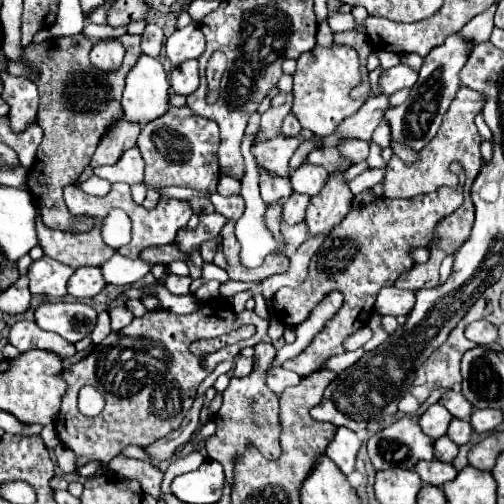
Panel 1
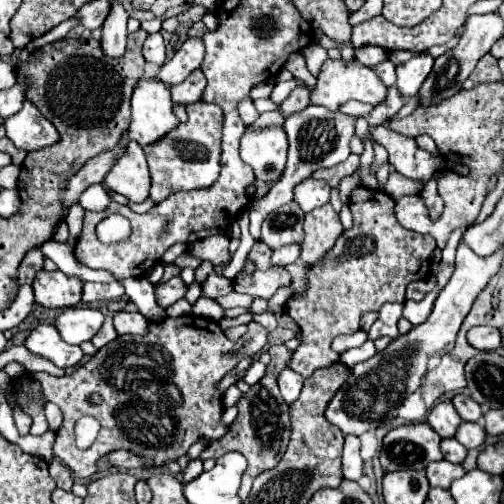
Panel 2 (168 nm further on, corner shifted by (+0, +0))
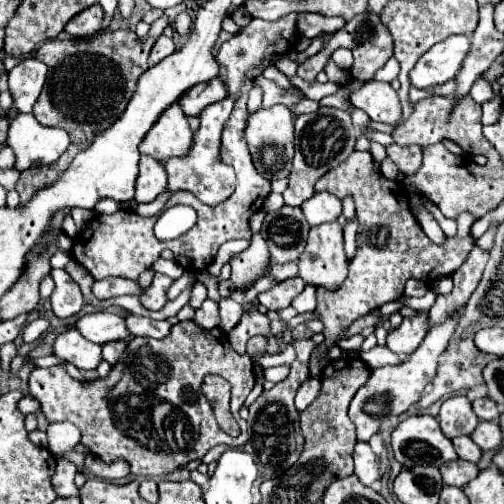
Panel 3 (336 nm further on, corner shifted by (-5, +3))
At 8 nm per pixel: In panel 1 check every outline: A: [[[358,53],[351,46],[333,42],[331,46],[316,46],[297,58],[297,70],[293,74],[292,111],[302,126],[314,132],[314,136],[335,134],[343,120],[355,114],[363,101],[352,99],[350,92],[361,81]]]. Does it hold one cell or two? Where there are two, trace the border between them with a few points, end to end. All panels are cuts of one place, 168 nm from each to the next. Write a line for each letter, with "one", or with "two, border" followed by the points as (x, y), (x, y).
A: one

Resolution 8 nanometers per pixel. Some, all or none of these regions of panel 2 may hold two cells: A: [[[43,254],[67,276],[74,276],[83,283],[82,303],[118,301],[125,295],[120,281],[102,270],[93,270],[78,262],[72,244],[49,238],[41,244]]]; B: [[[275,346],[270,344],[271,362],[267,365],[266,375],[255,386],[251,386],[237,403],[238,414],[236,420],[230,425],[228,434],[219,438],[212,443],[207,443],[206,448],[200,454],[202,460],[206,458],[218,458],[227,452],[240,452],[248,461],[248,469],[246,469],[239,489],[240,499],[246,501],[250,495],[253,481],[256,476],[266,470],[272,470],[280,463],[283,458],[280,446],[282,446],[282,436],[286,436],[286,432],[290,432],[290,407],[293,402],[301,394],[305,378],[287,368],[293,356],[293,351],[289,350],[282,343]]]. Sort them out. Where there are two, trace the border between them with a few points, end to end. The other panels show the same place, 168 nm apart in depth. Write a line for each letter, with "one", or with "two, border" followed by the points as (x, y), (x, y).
A: two, border (113, 281), (93, 280), (83, 283)
B: two, border (286, 366), (277, 376), (276, 381), (281, 397), (288, 405)

